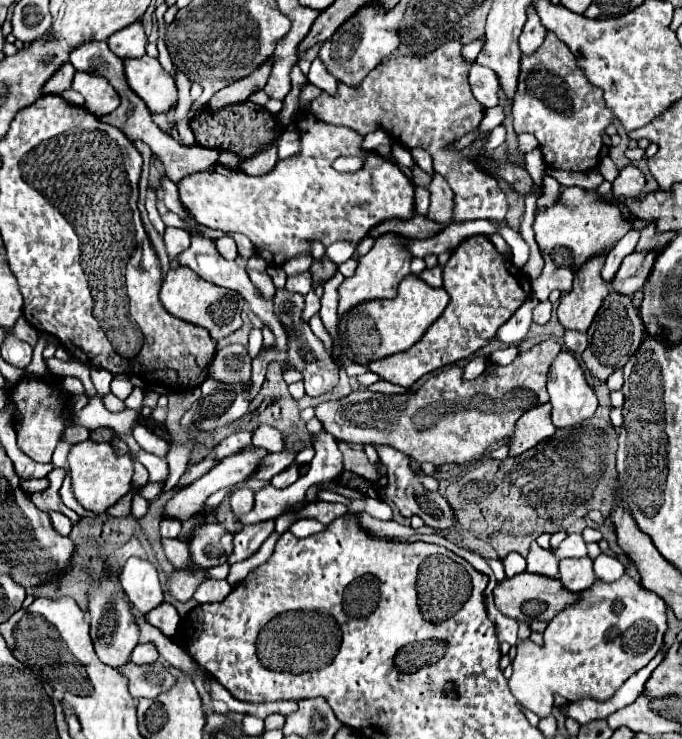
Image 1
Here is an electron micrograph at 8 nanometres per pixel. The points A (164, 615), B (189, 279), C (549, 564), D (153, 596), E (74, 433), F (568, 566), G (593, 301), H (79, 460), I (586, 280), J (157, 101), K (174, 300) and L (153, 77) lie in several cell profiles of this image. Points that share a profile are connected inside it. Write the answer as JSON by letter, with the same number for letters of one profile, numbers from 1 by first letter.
{"A":1,"B":2,"C":3,"D":4,"E":5,"F":6,"G":7,"H":8,"I":7,"J":9,"K":2,"L":9}

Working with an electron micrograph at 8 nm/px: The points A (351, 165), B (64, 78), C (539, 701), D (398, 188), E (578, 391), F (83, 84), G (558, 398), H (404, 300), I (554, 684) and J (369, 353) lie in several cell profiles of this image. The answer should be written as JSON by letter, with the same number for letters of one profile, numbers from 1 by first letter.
{"A":1,"B":2,"C":3,"D":4,"E":5,"F":6,"G":5,"H":7,"I":3,"J":7}

